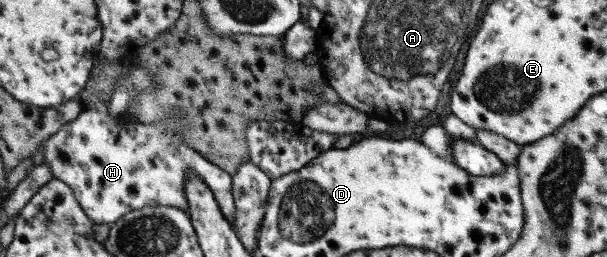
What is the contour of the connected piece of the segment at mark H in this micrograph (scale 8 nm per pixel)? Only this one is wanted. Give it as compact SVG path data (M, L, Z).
M174 107L168 109L166 113L169 113L169 115L164 122L146 124L129 122L124 124L124 127L118 127L118 124L112 122L105 112L83 109L73 121L70 121L67 125L62 125L62 128L58 129L56 134L45 140L42 144L44 147L42 161L44 161L44 165L50 167L53 178L62 181L71 190L74 199L78 201L78 205L93 224L107 223L111 225L126 213L146 206L170 205L170 207L174 206L186 213L188 202L186 202L186 196L184 196L185 180L188 171L192 171L191 173L195 174L212 193L220 213L224 215L228 225L234 230L231 176L181 143L179 133L181 133L181 129L185 129L184 109Z

